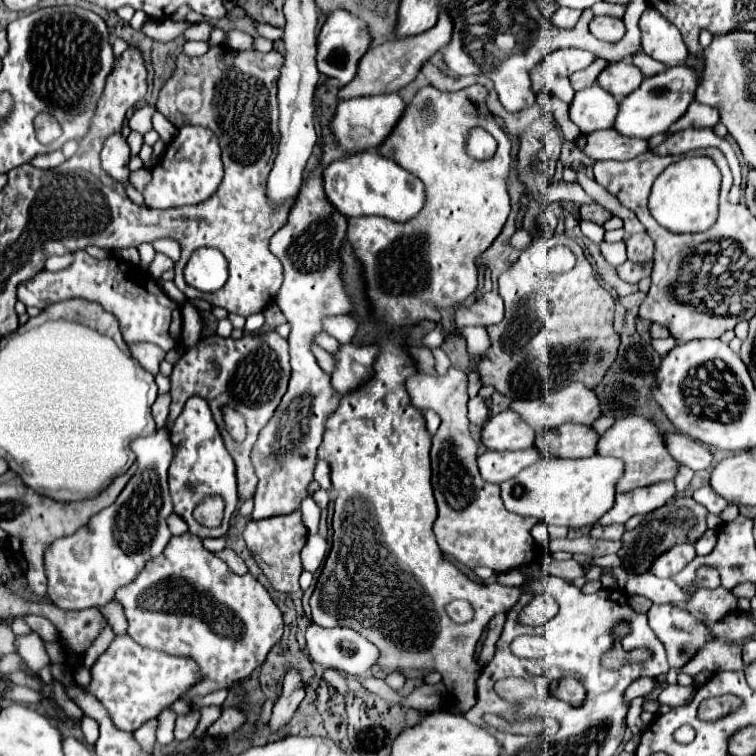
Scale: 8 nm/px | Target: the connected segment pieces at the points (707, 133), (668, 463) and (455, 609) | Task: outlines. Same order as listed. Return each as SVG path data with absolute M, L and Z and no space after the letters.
M688 128L688 130L680 130L676 134L672 134L666 142L662 142L654 154L666 156L666 154L684 154L688 150L696 150L696 148L706 148L706 146L716 146L718 150L724 152L732 174L734 174L734 186L730 192L730 202L738 202L740 194L742 194L742 172L740 172L740 160L736 156L734 146L726 140L714 134L712 128Z
M624 416L618 418L598 440L596 452L600 456L614 456L624 462L624 476L616 482L618 492L628 492L638 486L650 486L660 480L670 480L678 472L678 462L668 454L664 446L662 432L642 416Z
M452 600L452 602L448 604L446 612L448 612L448 616L450 616L454 622L460 622L460 624L472 620L472 616L474 616L472 606L470 606L466 600Z

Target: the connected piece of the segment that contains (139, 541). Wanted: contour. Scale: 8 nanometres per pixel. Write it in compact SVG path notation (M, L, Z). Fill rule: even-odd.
M156 430L152 436L136 438L130 444L136 454L136 474L128 480L116 502L98 512L74 536L64 536L48 546L44 554L44 572L48 580L48 598L60 608L84 610L114 600L116 588L130 584L144 564L158 556L170 536L166 518L172 514L168 494L168 466L172 460L172 444L168 430Z

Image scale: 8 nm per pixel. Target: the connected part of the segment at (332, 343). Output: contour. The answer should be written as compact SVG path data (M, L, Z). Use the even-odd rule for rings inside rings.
M318 332L318 336L316 336L316 344L320 344L324 350L328 350L328 352L332 352L334 348L338 348L338 340L336 338L332 338L328 332Z

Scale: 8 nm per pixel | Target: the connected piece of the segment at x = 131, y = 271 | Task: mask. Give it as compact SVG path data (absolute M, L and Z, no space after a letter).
M84 250L74 252L74 262L58 272L40 272L32 280L26 280L18 286L18 300L24 306L36 306L44 310L50 304L82 298L88 302L100 304L104 310L116 316L122 326L122 336L126 344L140 344L150 342L160 346L164 352L174 350L182 338L182 306L172 300L160 288L158 281L152 276L144 276L144 268L128 264L120 258L106 258L98 260L86 254Z

